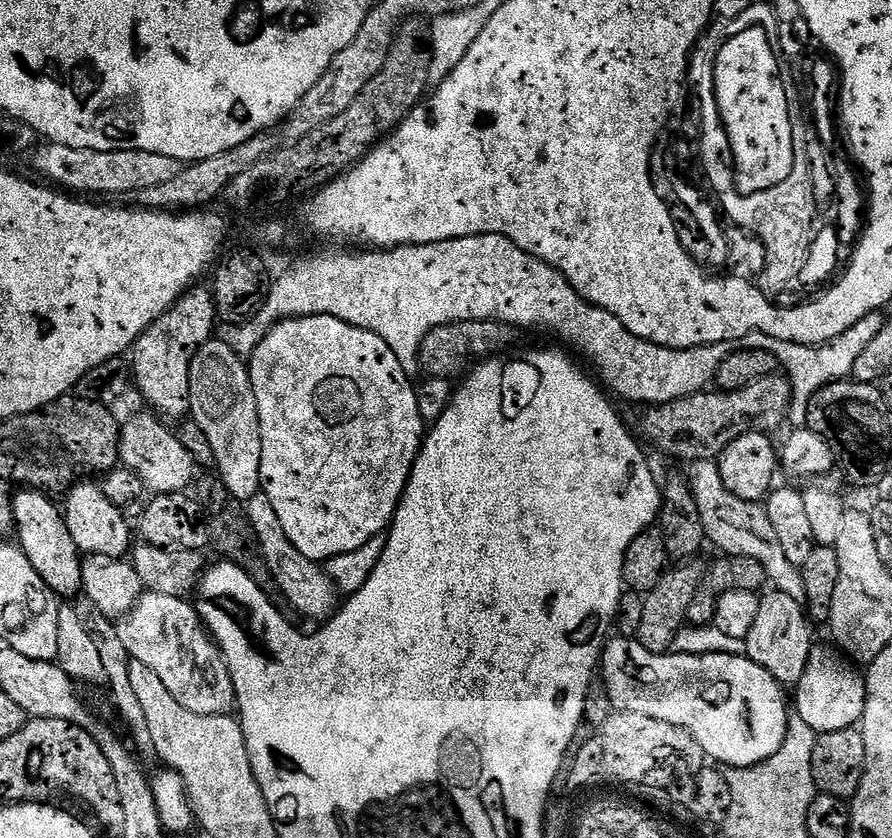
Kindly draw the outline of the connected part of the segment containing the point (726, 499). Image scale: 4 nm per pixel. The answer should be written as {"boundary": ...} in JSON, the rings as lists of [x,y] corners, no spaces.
{"boundary":[[[715,459],[698,460],[687,465],[686,479],[692,485],[692,497],[700,510],[700,525],[709,545],[713,544],[725,556],[745,556],[760,563],[767,576],[767,583],[775,591],[789,595],[790,598],[805,599],[803,574],[801,569],[783,552],[777,525],[772,525],[763,503],[754,500],[743,500],[723,485],[719,466]]]}

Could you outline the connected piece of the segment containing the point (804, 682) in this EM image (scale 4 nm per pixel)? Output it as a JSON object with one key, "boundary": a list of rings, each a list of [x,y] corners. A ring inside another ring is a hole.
{"boundary":[[[817,643],[809,654],[805,672],[794,685],[796,691],[796,704],[794,700],[794,712],[800,715],[800,720],[813,734],[821,734],[836,731],[846,731],[848,728],[856,728],[864,719],[866,710],[866,686],[864,676],[856,673],[855,667],[831,643]]]}

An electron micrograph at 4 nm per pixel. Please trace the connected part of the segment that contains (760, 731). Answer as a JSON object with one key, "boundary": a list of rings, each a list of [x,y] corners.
{"boundary":[[[615,638],[610,640],[606,646],[604,654],[604,663],[602,665],[602,687],[609,691],[606,699],[607,703],[616,707],[615,711],[620,714],[631,714],[636,718],[645,718],[649,720],[657,720],[658,722],[670,722],[670,726],[678,726],[682,730],[686,730],[693,738],[694,742],[698,742],[698,746],[702,746],[705,757],[709,761],[717,760],[717,765],[729,768],[742,768],[756,766],[778,753],[785,747],[785,740],[788,734],[788,712],[790,716],[790,704],[786,702],[785,687],[775,679],[768,670],[762,668],[751,659],[745,656],[730,655],[723,650],[717,652],[676,652],[677,650],[669,650],[667,652],[651,652],[646,650],[646,646],[642,646],[639,639],[622,640]]]}

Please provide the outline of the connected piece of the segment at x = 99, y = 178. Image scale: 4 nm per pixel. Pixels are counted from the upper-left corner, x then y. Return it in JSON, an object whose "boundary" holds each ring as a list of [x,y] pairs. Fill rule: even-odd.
{"boundary":[[[51,142],[37,147],[34,159],[36,159],[36,168],[45,176],[45,178],[43,177],[45,181],[51,182],[72,194],[93,192],[96,195],[93,197],[96,198],[124,196],[127,192],[139,194],[154,186],[162,186],[162,182],[170,182],[170,178],[179,174],[182,167],[181,161],[171,160],[158,154],[146,154],[134,150],[110,150],[109,152],[78,150]]]}

